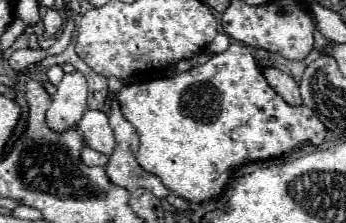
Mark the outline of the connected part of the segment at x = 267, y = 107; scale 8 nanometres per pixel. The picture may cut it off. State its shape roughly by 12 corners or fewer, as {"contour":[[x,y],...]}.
{"contour":[[249,46],[123,86],[137,162],[189,202],[323,122]]}

